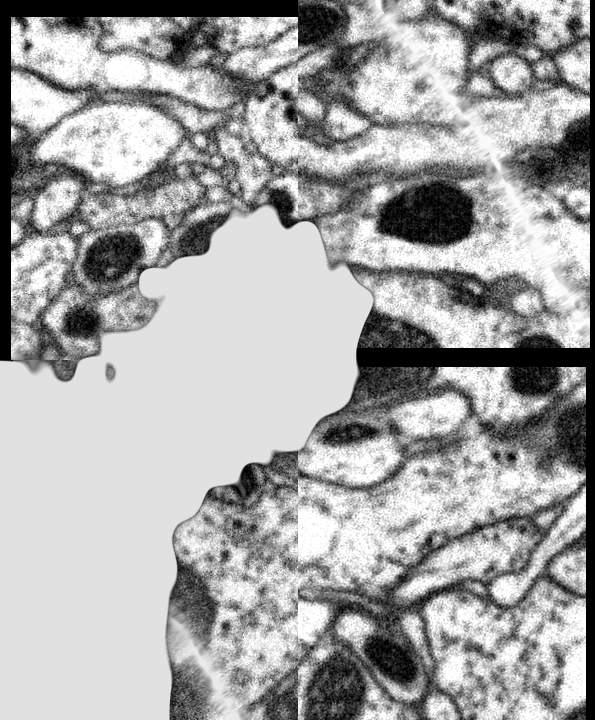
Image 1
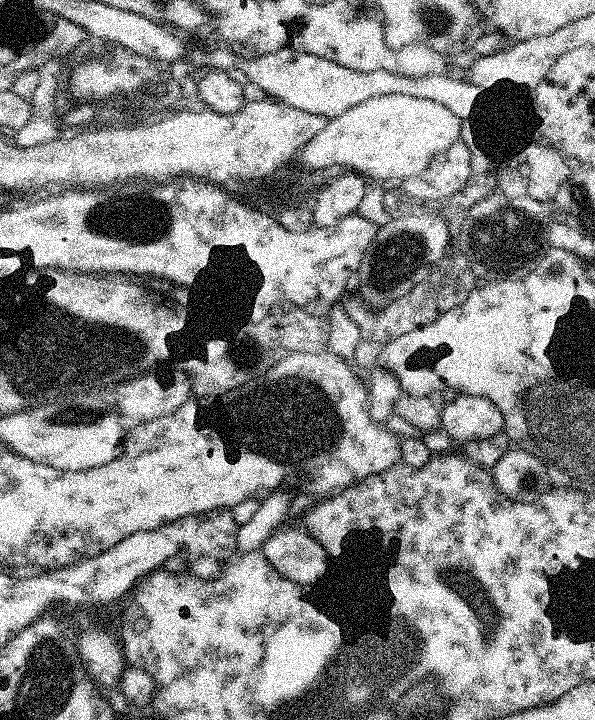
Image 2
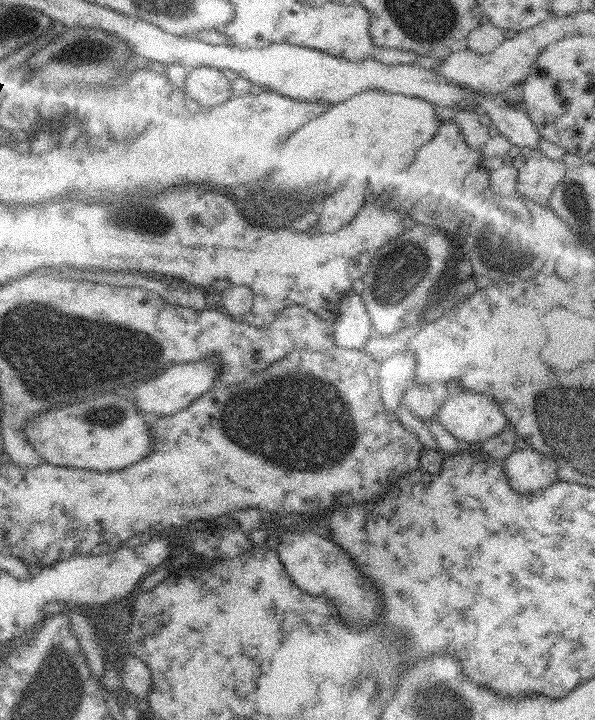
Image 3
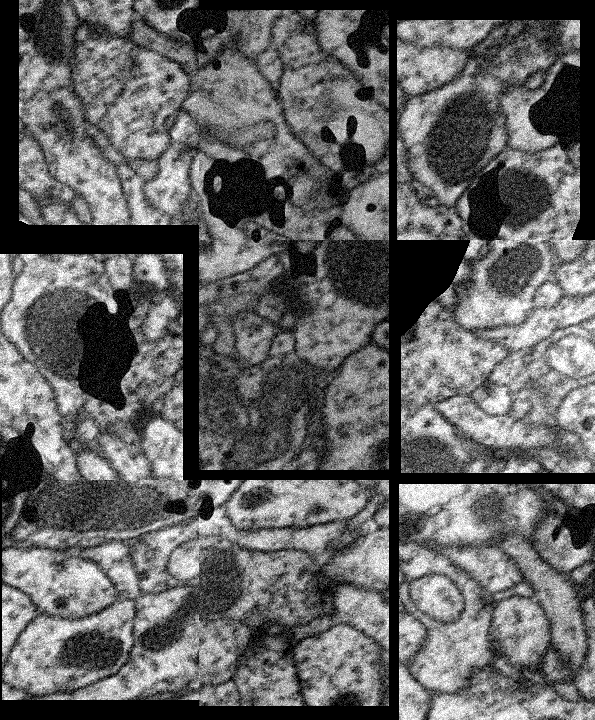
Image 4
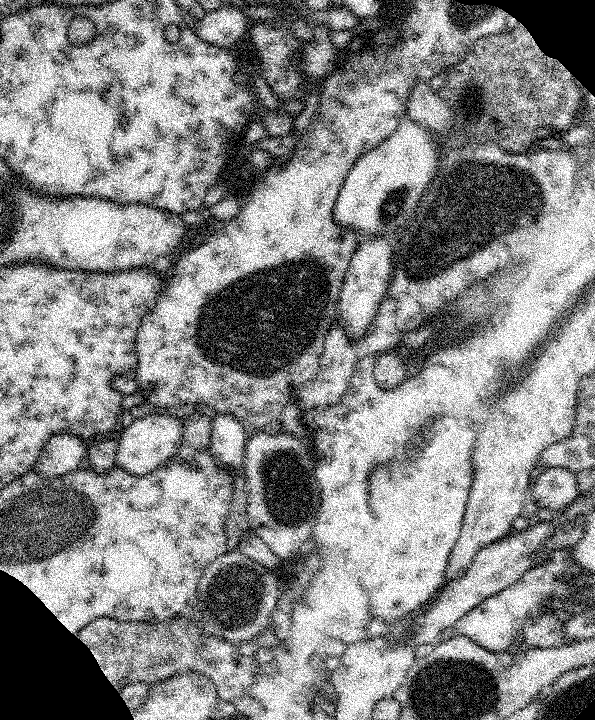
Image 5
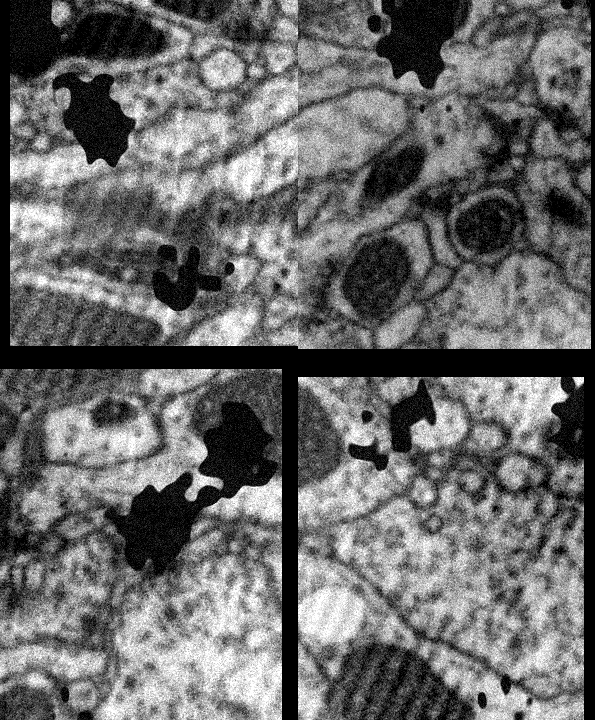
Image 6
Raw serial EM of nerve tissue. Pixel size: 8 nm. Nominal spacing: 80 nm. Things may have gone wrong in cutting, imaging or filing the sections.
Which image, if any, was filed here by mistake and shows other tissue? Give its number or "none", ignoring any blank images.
4

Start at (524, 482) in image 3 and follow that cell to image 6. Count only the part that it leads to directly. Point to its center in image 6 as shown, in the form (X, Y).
(516, 473)

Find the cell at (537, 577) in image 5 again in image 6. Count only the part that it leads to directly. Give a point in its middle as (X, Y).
(353, 25)

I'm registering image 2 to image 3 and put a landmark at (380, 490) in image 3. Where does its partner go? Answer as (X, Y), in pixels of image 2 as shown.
(370, 487)

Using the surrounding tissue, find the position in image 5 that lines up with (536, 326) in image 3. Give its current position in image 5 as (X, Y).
(155, 556)

